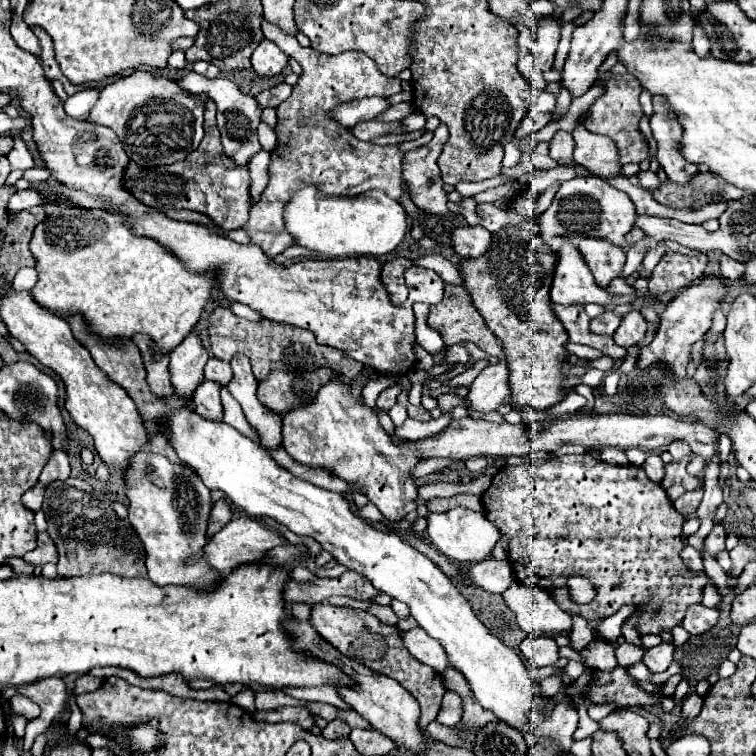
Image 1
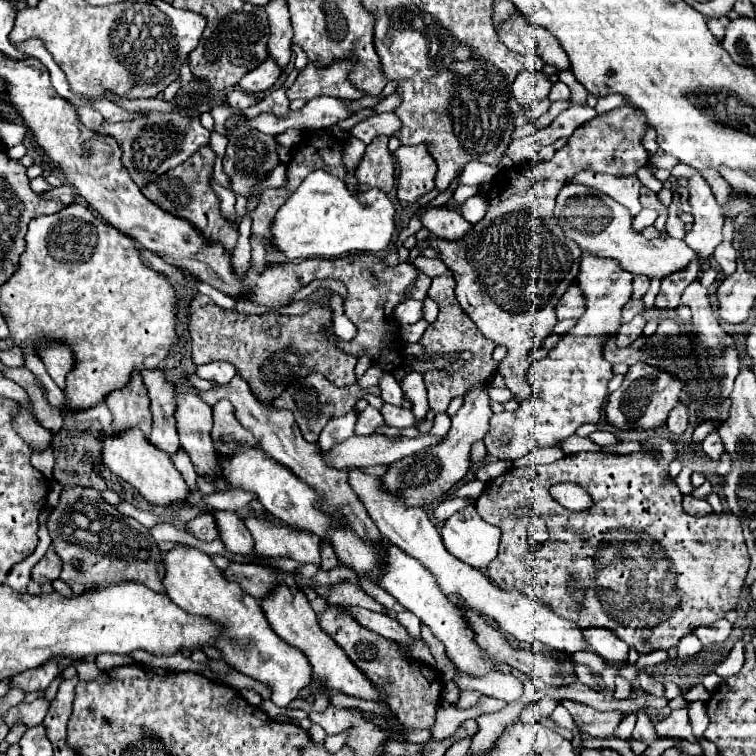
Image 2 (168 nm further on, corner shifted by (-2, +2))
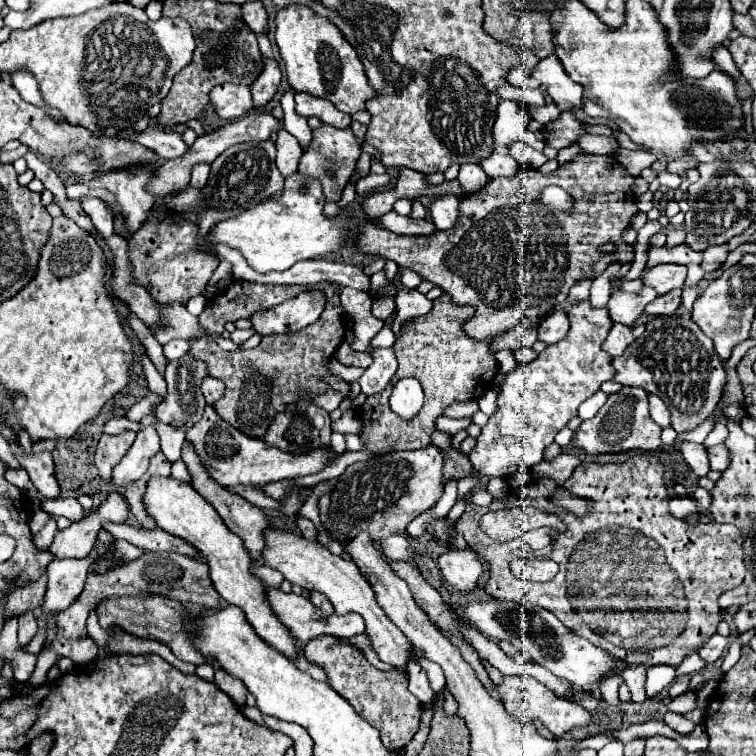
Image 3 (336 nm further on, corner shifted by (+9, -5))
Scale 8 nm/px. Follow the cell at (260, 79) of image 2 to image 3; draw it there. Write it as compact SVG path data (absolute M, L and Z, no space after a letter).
M216 85L210 91L210 103L214 107L214 113L224 121L234 121L242 115L246 115L252 109L252 95L250 87L244 85Z

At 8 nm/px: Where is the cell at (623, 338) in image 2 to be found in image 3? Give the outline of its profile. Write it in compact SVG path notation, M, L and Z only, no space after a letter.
M616 323L616 325L610 329L606 341L602 343L602 349L604 349L608 355L612 355L612 357L620 357L620 355L624 353L624 349L626 349L632 341L634 341L632 329L626 327L626 325Z

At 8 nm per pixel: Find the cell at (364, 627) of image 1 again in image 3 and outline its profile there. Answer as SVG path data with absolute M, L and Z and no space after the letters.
M316 637L308 641L304 647L304 657L308 663L320 665L328 675L330 687L342 695L364 721L380 731L380 741L386 749L400 751L414 737L418 731L422 705L408 691L408 679L404 673L380 671L372 667L356 647L334 637Z

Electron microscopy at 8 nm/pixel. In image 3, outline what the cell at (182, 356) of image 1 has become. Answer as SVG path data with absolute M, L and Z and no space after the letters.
M184 443L184 449L182 449L182 459L184 463L188 465L190 473L192 473L192 483L194 483L194 489L218 511L218 515L222 517L222 521L226 523L226 527L238 535L242 541L244 541L244 547L250 555L252 561L260 561L262 559L262 549L266 547L266 541L264 541L264 531L270 529L268 525L268 519L264 515L262 509L258 509L256 505L248 503L246 499L238 497L238 495L232 495L228 493L222 485L216 485L214 481L208 481L208 473L204 473L204 469L200 469L200 463L196 461L196 453L192 453L192 449L188 449L188 443Z

